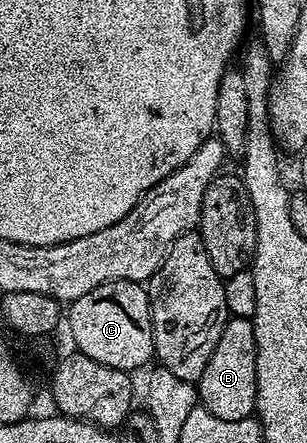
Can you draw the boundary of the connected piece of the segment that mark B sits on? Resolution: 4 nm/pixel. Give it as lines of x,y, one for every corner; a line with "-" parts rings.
229,316
222,327
222,335
218,335
218,343
206,363
198,382
198,401
210,415
218,415
218,419
237,421
246,419
256,413
256,376
258,363
256,362
256,340
254,327
247,317

